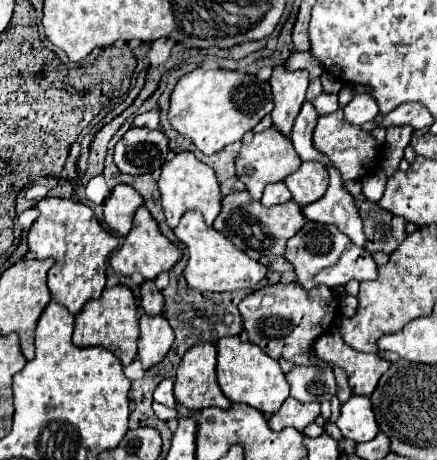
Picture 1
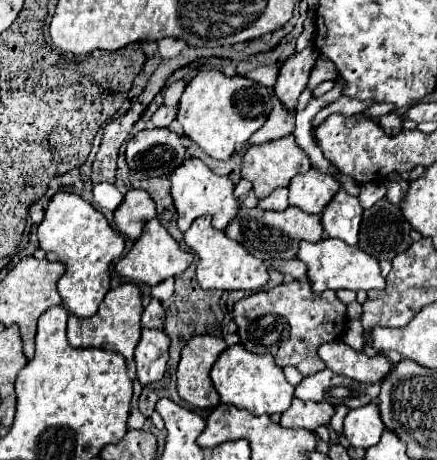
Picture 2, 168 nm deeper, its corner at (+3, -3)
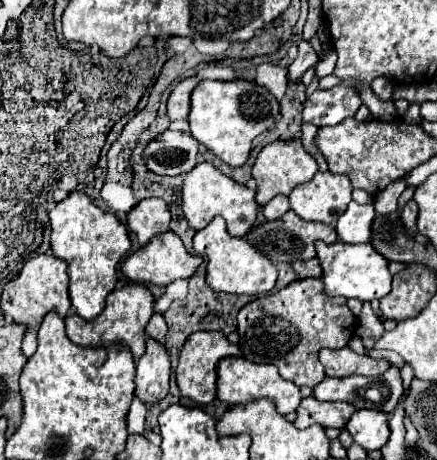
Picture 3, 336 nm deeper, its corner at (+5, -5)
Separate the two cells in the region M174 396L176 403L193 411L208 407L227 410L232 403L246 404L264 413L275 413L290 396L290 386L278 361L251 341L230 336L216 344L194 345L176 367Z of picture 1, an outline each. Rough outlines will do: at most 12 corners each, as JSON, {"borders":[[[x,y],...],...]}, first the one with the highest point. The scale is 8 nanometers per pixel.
{"borders":[[[239,336],[217,341],[228,401],[275,413],[290,396],[278,361]],[[216,344],[194,345],[176,367],[176,403],[232,405],[217,382]]]}

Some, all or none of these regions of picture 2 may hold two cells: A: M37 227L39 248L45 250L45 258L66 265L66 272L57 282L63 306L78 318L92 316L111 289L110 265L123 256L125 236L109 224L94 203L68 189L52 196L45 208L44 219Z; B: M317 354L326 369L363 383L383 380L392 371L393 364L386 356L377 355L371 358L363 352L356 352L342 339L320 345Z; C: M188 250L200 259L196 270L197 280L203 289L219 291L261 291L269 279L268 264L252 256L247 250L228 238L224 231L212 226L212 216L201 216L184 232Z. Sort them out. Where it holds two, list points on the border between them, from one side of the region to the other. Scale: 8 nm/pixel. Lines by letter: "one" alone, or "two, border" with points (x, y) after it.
A: one
B: one
C: one

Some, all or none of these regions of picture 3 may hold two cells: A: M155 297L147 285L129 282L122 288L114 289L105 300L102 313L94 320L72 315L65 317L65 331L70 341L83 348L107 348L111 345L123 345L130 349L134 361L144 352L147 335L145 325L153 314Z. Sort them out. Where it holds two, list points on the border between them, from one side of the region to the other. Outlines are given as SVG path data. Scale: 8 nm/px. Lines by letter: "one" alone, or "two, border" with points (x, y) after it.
A: one

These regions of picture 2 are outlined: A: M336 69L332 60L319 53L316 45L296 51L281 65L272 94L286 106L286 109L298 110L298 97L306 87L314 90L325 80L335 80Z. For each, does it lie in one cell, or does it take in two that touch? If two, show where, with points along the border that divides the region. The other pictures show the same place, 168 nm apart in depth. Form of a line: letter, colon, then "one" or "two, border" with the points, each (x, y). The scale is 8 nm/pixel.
A: two, border (319, 53), (309, 73), (307, 86)

